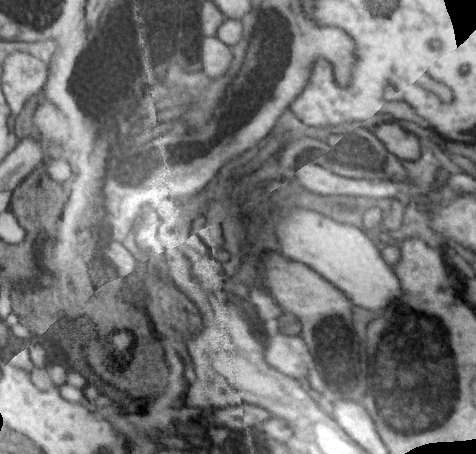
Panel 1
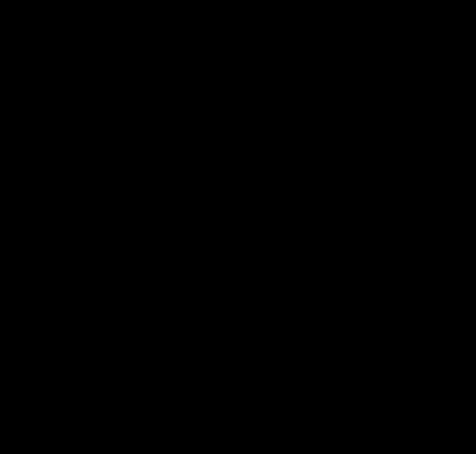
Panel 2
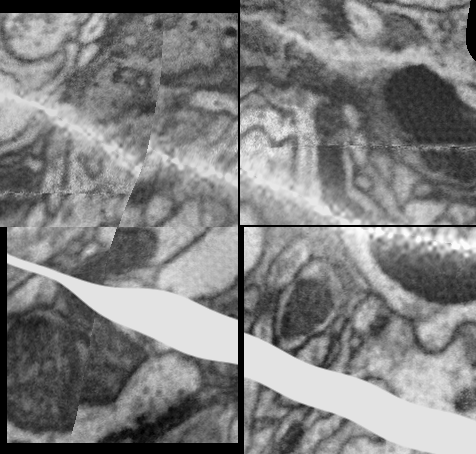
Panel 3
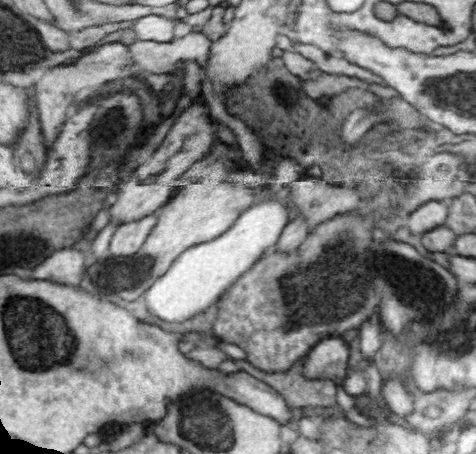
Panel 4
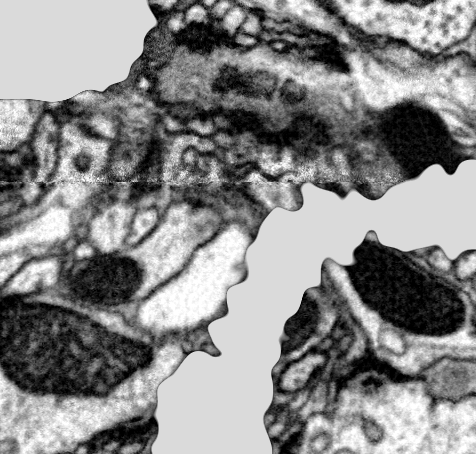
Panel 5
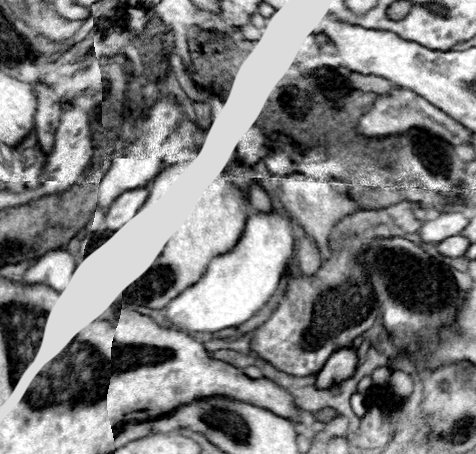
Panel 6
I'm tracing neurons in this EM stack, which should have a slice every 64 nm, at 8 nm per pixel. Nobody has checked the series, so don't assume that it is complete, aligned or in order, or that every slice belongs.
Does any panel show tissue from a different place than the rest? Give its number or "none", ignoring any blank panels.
none

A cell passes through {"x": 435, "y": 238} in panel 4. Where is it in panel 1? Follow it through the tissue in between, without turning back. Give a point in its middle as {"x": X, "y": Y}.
{"x": 231, "y": 33}

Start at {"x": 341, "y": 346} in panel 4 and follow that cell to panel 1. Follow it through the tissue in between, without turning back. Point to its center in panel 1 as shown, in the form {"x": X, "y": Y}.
{"x": 408, "y": 147}

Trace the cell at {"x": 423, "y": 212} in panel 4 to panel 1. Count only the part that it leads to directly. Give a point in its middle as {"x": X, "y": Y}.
{"x": 217, "y": 56}

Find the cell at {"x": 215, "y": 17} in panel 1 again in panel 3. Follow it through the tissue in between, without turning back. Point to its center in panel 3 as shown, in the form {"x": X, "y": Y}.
{"x": 462, "y": 214}

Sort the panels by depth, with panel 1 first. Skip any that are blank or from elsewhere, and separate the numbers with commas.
1, 3, 5, 6, 4

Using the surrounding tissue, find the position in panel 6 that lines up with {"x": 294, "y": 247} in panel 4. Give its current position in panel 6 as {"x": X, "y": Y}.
{"x": 312, "y": 258}

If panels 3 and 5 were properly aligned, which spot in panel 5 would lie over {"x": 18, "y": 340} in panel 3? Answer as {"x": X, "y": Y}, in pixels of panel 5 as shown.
{"x": 13, "y": 323}

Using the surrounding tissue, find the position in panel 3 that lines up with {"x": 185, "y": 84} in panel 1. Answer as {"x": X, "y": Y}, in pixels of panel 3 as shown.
{"x": 400, "y": 181}

